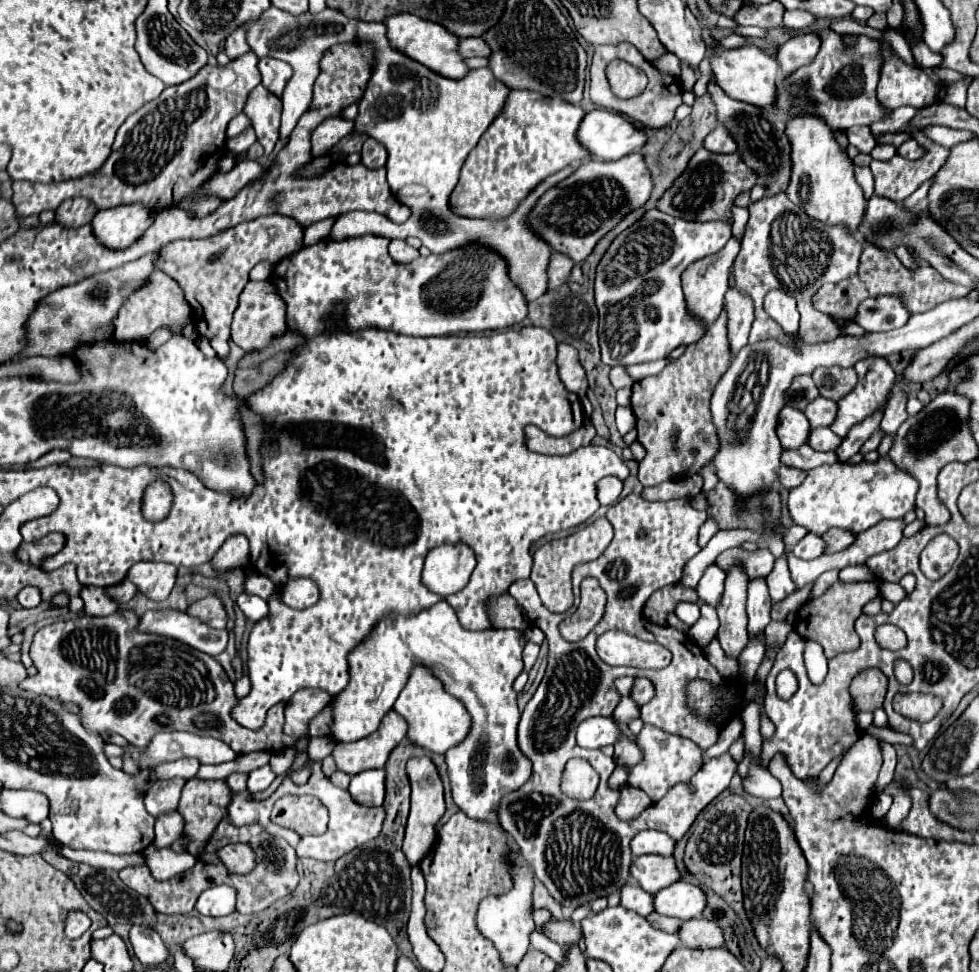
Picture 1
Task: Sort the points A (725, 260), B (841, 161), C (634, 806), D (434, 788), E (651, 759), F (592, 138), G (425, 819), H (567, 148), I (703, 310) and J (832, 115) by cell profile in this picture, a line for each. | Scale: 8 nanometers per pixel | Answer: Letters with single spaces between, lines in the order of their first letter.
A I
B
C
D G
E
F
H
J

